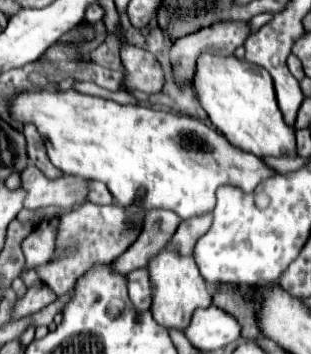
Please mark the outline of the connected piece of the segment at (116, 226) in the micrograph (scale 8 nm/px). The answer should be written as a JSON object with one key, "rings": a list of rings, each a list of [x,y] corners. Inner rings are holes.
{"rings":[[[87,201],[79,207],[75,207],[73,211],[61,215],[59,227],[57,227],[55,247],[69,247],[71,245],[77,251],[71,255],[63,255],[63,259],[51,259],[45,265],[35,267],[35,271],[37,271],[39,279],[57,297],[65,295],[67,291],[71,291],[71,287],[79,275],[83,275],[95,263],[111,263],[113,259],[117,259],[123,251],[127,251],[127,247],[137,239],[137,235],[139,235],[139,227],[127,229],[127,217],[125,217],[123,207],[119,207],[119,205],[101,207],[101,205],[93,205]]]}

